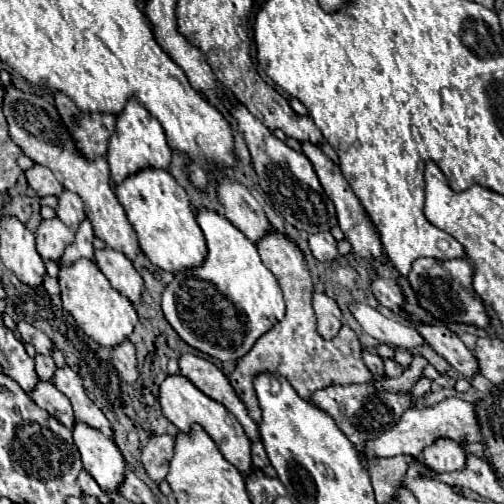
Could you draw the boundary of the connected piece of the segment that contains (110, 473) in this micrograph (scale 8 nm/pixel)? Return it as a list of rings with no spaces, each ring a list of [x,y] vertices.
[[[75,422],[73,440],[79,448],[83,468],[97,480],[103,490],[115,492],[117,486],[123,482],[125,470],[125,460],[117,444],[101,434],[101,430],[85,426],[85,422]]]

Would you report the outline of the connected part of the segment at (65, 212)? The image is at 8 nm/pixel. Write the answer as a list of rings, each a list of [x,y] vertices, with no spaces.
[[[65,190],[61,196],[59,196],[59,206],[57,206],[57,218],[67,224],[73,232],[77,230],[77,226],[81,224],[81,220],[85,218],[85,212],[83,212],[83,202],[81,198],[75,194],[75,192],[69,192]]]

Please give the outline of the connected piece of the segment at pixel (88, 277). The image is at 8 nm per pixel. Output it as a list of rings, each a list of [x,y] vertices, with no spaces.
[[[81,258],[73,264],[59,264],[59,286],[63,308],[75,318],[77,326],[101,346],[113,348],[133,332],[133,326],[137,324],[135,306],[129,302],[129,298],[125,298],[125,294],[109,284],[95,262]]]

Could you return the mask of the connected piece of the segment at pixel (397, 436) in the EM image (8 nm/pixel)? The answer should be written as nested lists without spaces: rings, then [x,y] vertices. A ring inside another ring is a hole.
[[[447,398],[439,404],[433,404],[423,410],[409,408],[397,426],[383,432],[375,440],[369,440],[367,446],[369,446],[371,456],[391,458],[393,454],[413,454],[413,458],[421,458],[425,446],[433,446],[433,442],[437,442],[437,438],[453,438],[455,442],[461,442],[461,444],[463,442],[467,442],[467,444],[481,442],[473,404],[463,402],[461,398]]]

